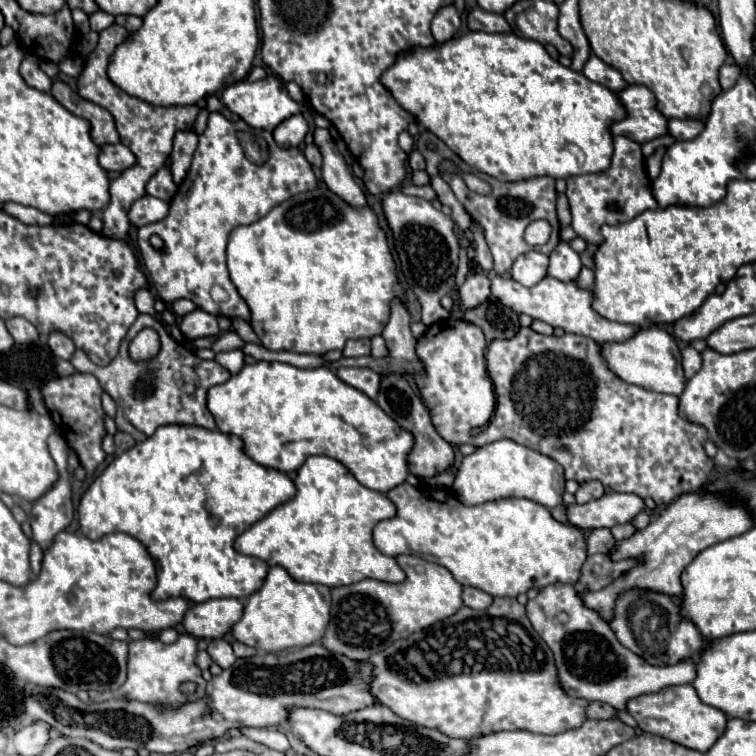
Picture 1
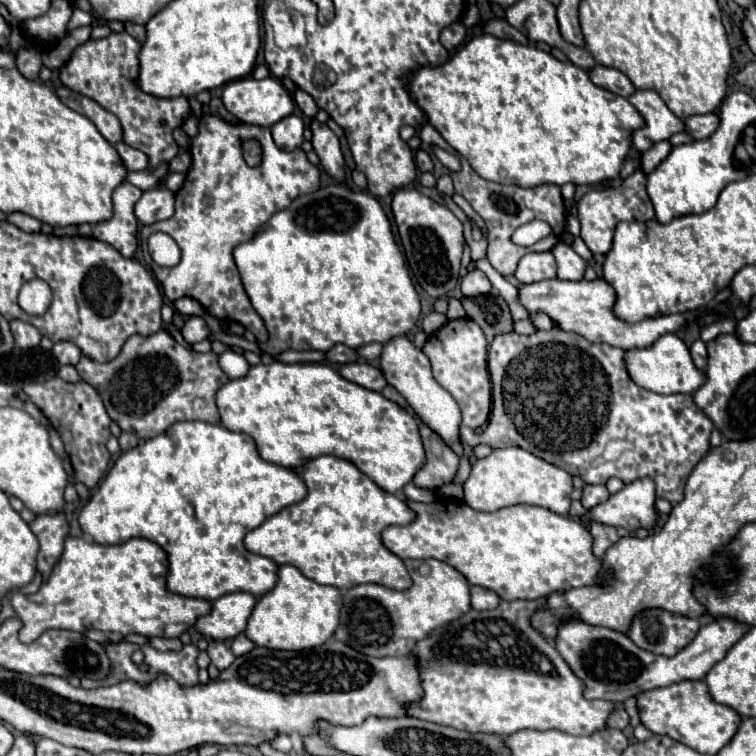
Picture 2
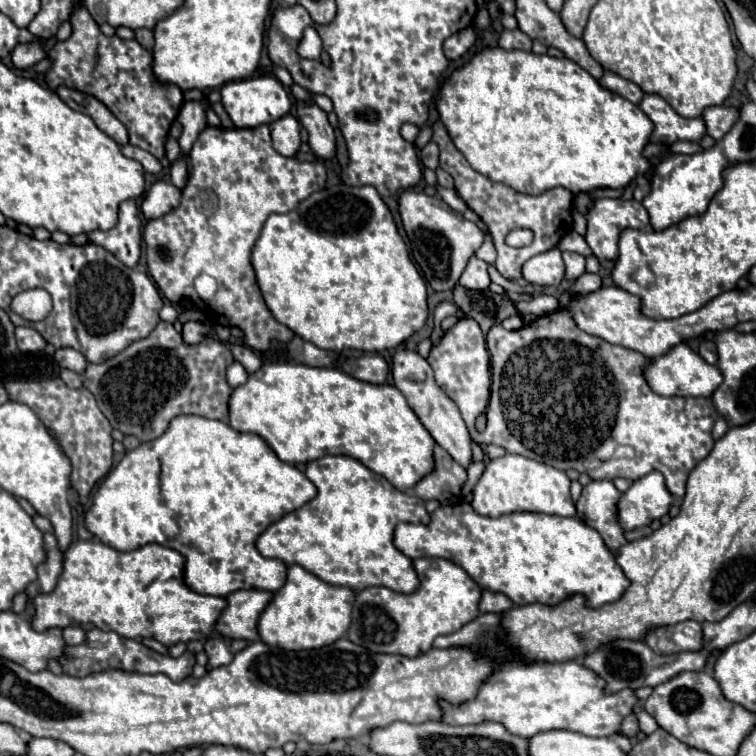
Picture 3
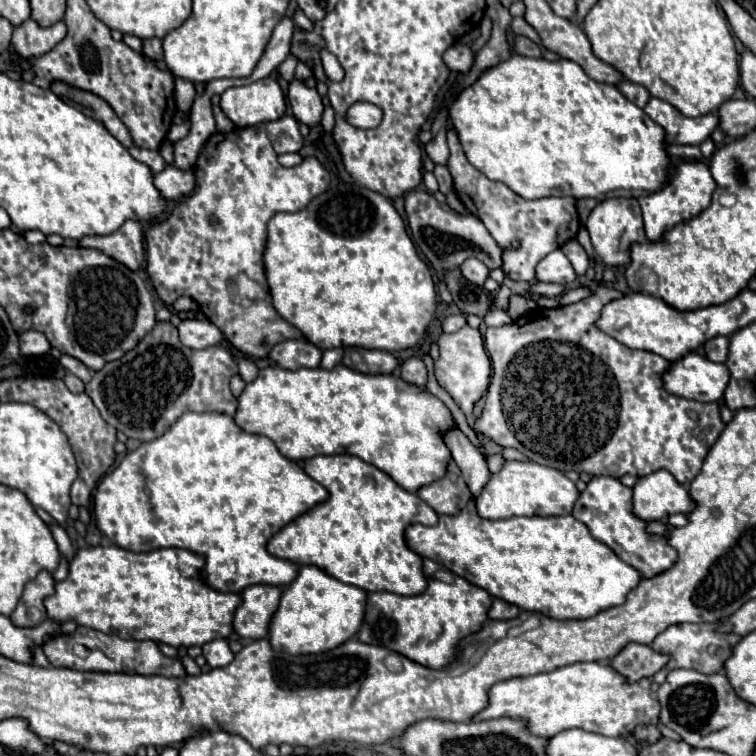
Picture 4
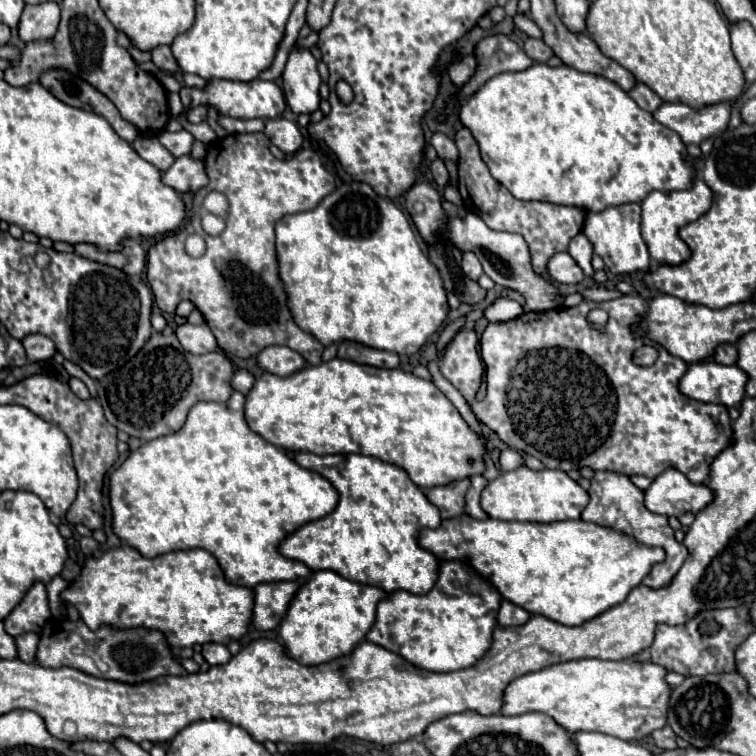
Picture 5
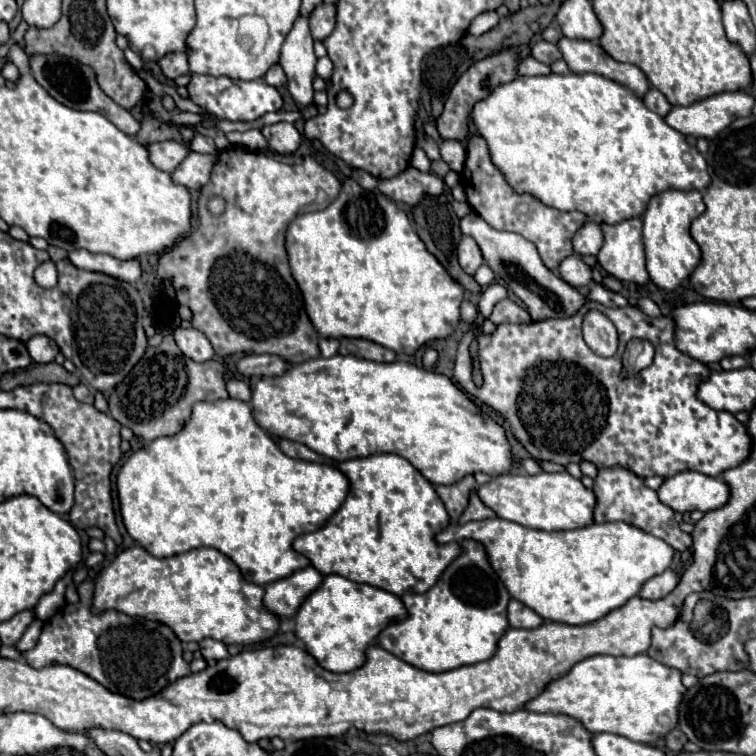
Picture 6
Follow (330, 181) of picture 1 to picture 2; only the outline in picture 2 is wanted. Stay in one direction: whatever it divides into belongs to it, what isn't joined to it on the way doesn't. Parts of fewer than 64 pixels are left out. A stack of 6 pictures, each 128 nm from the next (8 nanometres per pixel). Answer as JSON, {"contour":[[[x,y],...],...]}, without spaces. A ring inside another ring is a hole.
{"contour":[[[316,118],[312,120],[310,128],[312,128],[312,146],[320,158],[322,168],[336,180],[344,182],[344,158],[340,152],[338,136]]]}

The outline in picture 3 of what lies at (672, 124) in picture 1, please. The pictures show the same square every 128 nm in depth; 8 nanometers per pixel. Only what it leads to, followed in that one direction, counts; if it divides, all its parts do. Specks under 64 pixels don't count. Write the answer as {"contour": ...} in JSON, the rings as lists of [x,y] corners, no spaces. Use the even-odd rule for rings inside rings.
{"contour":[[[712,106],[702,114],[708,134],[716,140],[722,140],[730,132],[732,124],[736,124],[736,116],[740,116],[738,106]]]}

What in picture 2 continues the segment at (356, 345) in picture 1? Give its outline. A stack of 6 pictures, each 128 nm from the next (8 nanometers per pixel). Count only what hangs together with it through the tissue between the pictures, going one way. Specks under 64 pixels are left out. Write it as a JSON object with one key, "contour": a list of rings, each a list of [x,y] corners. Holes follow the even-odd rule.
{"contour":[[[336,344],[326,352],[326,362],[330,364],[346,364],[346,362],[354,362],[358,360],[356,350],[344,346],[344,344]]]}

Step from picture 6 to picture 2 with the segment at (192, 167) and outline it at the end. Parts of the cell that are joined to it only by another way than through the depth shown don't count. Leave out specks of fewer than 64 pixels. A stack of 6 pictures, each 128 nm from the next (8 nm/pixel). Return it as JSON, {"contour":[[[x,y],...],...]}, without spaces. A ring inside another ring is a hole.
{"contour":[[[164,186],[146,190],[142,198],[134,206],[136,218],[142,224],[154,224],[158,220],[166,220],[174,214],[174,192]]]}

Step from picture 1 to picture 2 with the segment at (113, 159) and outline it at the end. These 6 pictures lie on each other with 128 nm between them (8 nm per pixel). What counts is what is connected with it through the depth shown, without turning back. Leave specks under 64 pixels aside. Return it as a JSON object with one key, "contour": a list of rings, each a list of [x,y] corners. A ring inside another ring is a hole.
{"contour":[[[118,142],[114,148],[116,148],[118,154],[122,156],[124,166],[126,166],[128,170],[146,170],[146,168],[148,168],[148,156],[146,156],[144,152],[140,152],[140,150],[124,144],[124,142]]]}

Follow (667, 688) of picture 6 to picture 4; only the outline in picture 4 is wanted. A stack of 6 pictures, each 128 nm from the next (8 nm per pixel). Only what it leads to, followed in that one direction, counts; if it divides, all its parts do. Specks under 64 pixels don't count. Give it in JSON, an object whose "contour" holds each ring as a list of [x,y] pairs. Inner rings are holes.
{"contour":[[[576,662],[552,672],[528,676],[528,678],[510,678],[502,680],[492,686],[490,690],[490,704],[484,708],[474,720],[488,720],[488,718],[524,718],[536,736],[552,738],[554,734],[570,728],[582,728],[588,732],[596,732],[602,736],[630,736],[638,724],[658,724],[660,716],[660,702],[650,692],[652,680],[644,678],[638,682],[628,682],[620,676],[608,662]]]}

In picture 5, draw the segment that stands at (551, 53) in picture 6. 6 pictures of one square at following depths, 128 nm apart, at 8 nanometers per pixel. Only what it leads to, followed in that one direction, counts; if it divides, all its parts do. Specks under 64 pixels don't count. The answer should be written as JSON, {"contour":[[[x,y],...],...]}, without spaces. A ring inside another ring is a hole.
{"contour":[[[528,38],[524,42],[524,52],[534,60],[534,62],[548,62],[550,56],[550,48],[542,42],[542,40],[536,40],[536,38]]]}

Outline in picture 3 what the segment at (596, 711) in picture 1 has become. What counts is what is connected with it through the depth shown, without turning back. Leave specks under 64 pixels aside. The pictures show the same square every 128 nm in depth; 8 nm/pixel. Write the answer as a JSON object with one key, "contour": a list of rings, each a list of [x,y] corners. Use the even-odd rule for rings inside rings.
{"contour":[[[634,714],[626,716],[624,722],[622,722],[622,734],[626,734],[628,738],[634,738],[638,732],[640,732],[640,728],[638,728],[638,720],[636,720],[636,716],[634,716]]]}

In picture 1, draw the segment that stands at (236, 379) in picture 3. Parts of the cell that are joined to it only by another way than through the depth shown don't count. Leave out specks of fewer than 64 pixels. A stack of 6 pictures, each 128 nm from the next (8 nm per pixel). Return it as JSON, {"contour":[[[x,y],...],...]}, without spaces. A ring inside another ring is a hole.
{"contour":[[[230,350],[230,352],[220,352],[216,354],[216,362],[220,366],[224,366],[230,374],[240,372],[240,368],[244,366],[244,352],[242,350]]]}

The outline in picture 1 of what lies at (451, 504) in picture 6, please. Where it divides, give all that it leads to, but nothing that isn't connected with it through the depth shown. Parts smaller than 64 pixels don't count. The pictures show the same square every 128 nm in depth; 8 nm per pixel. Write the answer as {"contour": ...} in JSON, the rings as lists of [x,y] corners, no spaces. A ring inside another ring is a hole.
{"contour":[[[390,374],[390,376],[382,376],[382,384],[380,384],[380,394],[376,398],[378,406],[392,416],[402,428],[410,430],[416,438],[416,444],[408,456],[408,464],[410,464],[410,472],[418,478],[432,478],[444,470],[448,470],[454,462],[454,448],[436,432],[432,420],[430,420],[430,412],[426,410],[420,394],[416,394],[416,390],[410,386],[408,378],[402,374]]]}

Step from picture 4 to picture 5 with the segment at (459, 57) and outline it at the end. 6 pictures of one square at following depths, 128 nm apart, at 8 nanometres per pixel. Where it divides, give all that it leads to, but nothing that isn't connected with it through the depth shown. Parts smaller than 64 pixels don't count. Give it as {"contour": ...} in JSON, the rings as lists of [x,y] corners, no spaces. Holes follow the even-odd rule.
{"contour":[[[466,56],[466,58],[462,58],[460,62],[452,64],[450,70],[448,70],[452,84],[454,84],[456,88],[462,88],[462,86],[474,76],[476,66],[478,66],[478,62],[476,62],[474,56]]]}

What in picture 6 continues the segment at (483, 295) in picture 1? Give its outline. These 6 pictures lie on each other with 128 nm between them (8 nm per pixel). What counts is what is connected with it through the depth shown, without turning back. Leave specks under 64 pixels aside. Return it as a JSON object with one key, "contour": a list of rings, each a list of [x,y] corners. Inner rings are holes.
{"contour":[[[470,236],[460,238],[458,260],[460,260],[460,266],[462,266],[462,270],[466,274],[474,274],[478,270],[478,266],[482,264],[482,252],[480,252],[478,244]]]}

